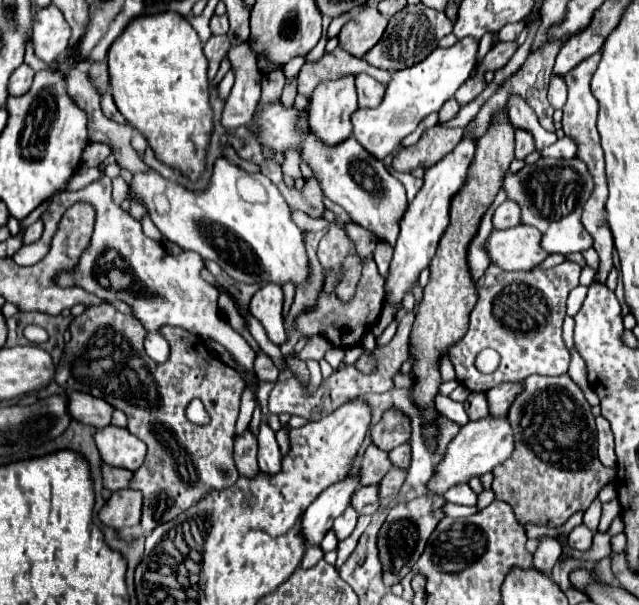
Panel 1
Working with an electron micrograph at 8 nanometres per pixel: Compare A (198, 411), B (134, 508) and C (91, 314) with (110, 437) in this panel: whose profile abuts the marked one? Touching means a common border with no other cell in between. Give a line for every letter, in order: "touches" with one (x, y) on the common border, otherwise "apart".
A: apart
B: apart
C: touches (141, 441)

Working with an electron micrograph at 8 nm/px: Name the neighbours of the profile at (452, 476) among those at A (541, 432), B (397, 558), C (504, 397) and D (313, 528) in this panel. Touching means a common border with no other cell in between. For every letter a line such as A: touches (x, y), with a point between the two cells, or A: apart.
A: touches (513, 441)
B: touches (435, 494)
C: touches (498, 416)
D: apart

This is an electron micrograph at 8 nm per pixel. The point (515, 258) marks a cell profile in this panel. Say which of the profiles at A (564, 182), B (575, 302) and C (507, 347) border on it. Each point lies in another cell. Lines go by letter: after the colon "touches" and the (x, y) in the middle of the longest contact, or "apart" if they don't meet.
A: touches (540, 237)
B: apart
C: touches (512, 270)

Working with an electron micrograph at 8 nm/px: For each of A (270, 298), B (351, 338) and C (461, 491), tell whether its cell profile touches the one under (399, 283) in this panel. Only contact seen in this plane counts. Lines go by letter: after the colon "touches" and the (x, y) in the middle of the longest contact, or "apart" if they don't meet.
A: apart
B: touches (384, 287)
C: apart

